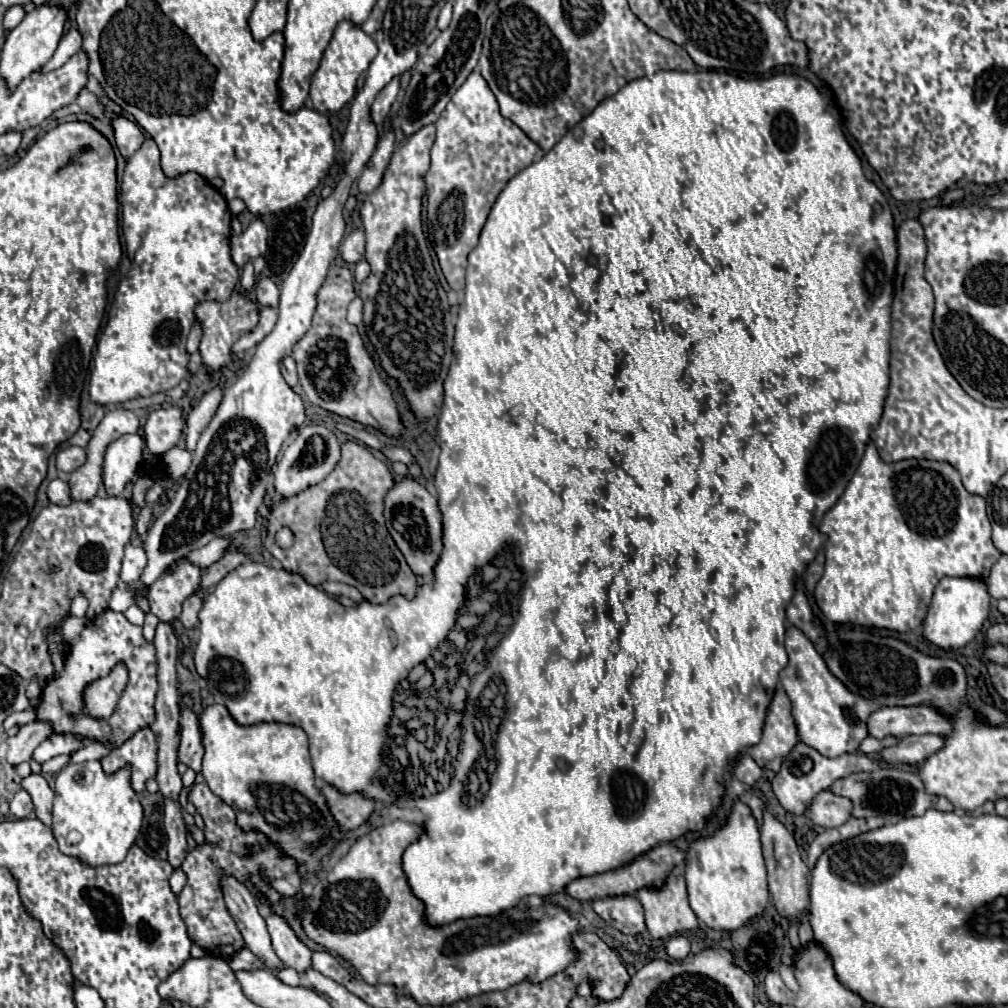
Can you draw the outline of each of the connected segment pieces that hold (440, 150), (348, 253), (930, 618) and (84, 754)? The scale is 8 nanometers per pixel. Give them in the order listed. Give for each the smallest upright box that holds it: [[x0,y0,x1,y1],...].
[[426,70,546,290],[340,230,364,264],[922,578,990,650],[70,742,112,762]]

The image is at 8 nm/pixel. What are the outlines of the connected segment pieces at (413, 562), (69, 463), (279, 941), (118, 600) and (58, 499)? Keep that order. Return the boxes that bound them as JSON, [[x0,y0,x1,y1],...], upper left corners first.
[[384,476,442,576],[58,446,86,472],[266,914,312,972],[110,590,134,612],[48,480,72,506]]

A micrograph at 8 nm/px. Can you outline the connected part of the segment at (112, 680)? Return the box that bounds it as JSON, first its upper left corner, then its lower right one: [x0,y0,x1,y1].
[76,664,128,720]

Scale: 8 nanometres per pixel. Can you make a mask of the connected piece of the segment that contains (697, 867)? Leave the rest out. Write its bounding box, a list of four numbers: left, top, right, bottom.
[686,802,770,932]

